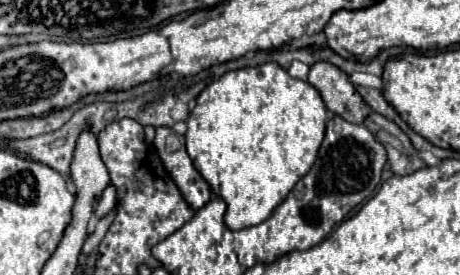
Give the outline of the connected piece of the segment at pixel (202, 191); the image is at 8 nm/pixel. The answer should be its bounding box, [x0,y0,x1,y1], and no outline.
[153,127,211,211]

